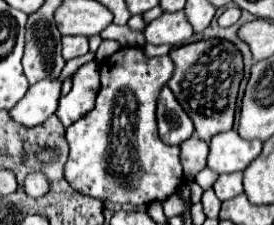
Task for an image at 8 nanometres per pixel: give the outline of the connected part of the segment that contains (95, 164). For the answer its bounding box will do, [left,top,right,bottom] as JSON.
[65,46,183,208]

